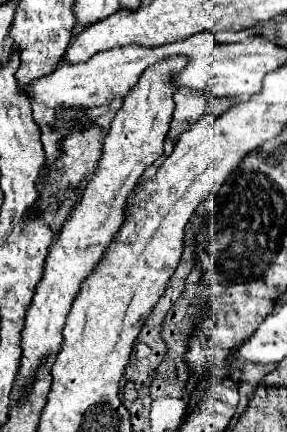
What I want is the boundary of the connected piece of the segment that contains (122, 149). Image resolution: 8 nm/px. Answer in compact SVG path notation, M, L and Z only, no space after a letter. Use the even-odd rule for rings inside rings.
M167 57L157 61L141 75L139 83L123 99L123 105L111 123L111 131L105 137L103 155L97 163L97 171L87 183L79 207L69 217L69 221L65 221L55 245L49 249L43 279L37 283L35 297L27 309L21 341L23 359L17 375L21 393L27 391L37 367L45 361L45 357L55 355L59 351L65 317L73 305L75 295L79 293L83 279L93 271L95 261L101 259L105 247L115 235L115 229L121 227L125 203L133 193L139 177L163 155L163 141L167 137L175 107L173 93L177 91L177 87L171 83L171 75L185 65L187 59L183 57Z

